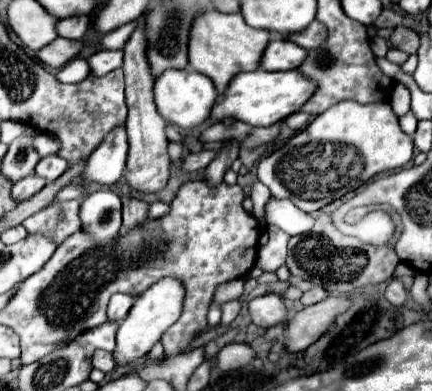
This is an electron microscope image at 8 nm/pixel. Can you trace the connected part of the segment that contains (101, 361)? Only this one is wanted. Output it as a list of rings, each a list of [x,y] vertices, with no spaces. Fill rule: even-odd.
[[[101,349],[95,351],[95,355],[93,355],[93,367],[99,369],[99,371],[103,371],[103,373],[111,371],[111,369],[115,367],[115,363],[113,363],[113,355],[107,353],[107,351],[101,351]]]

